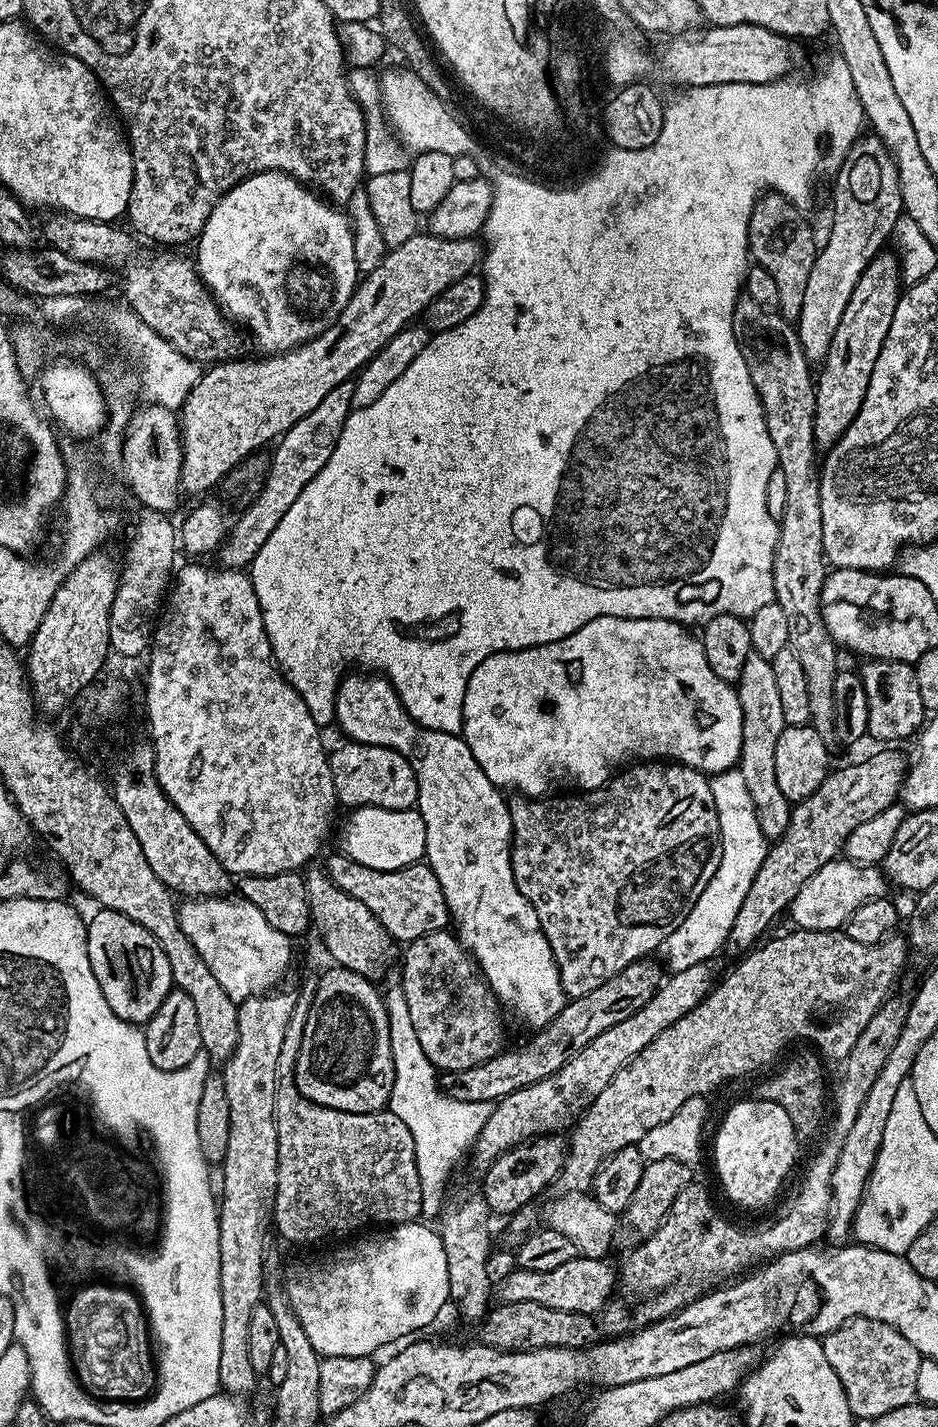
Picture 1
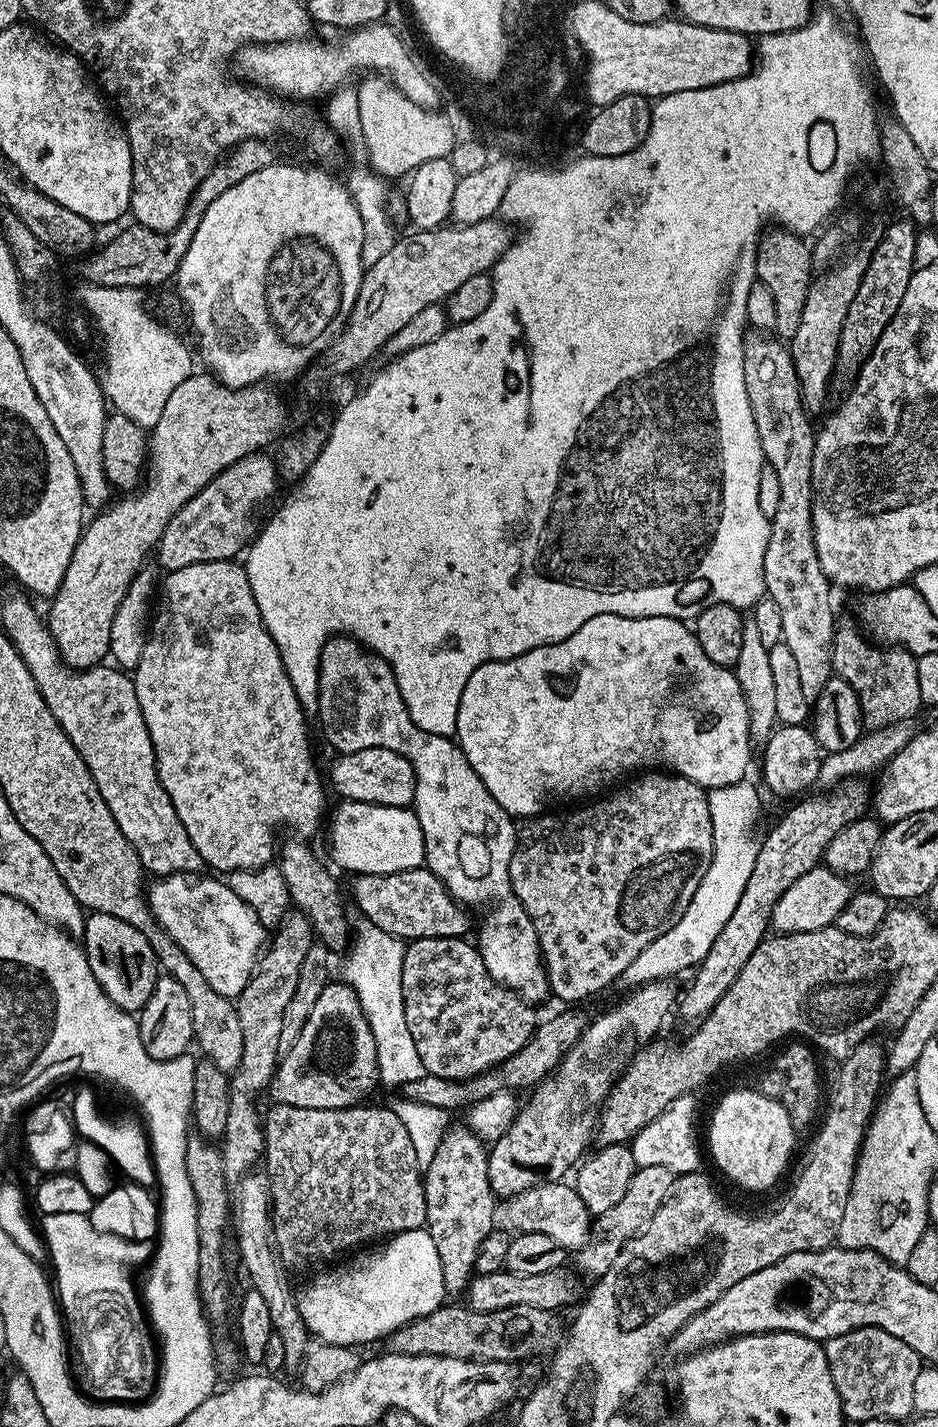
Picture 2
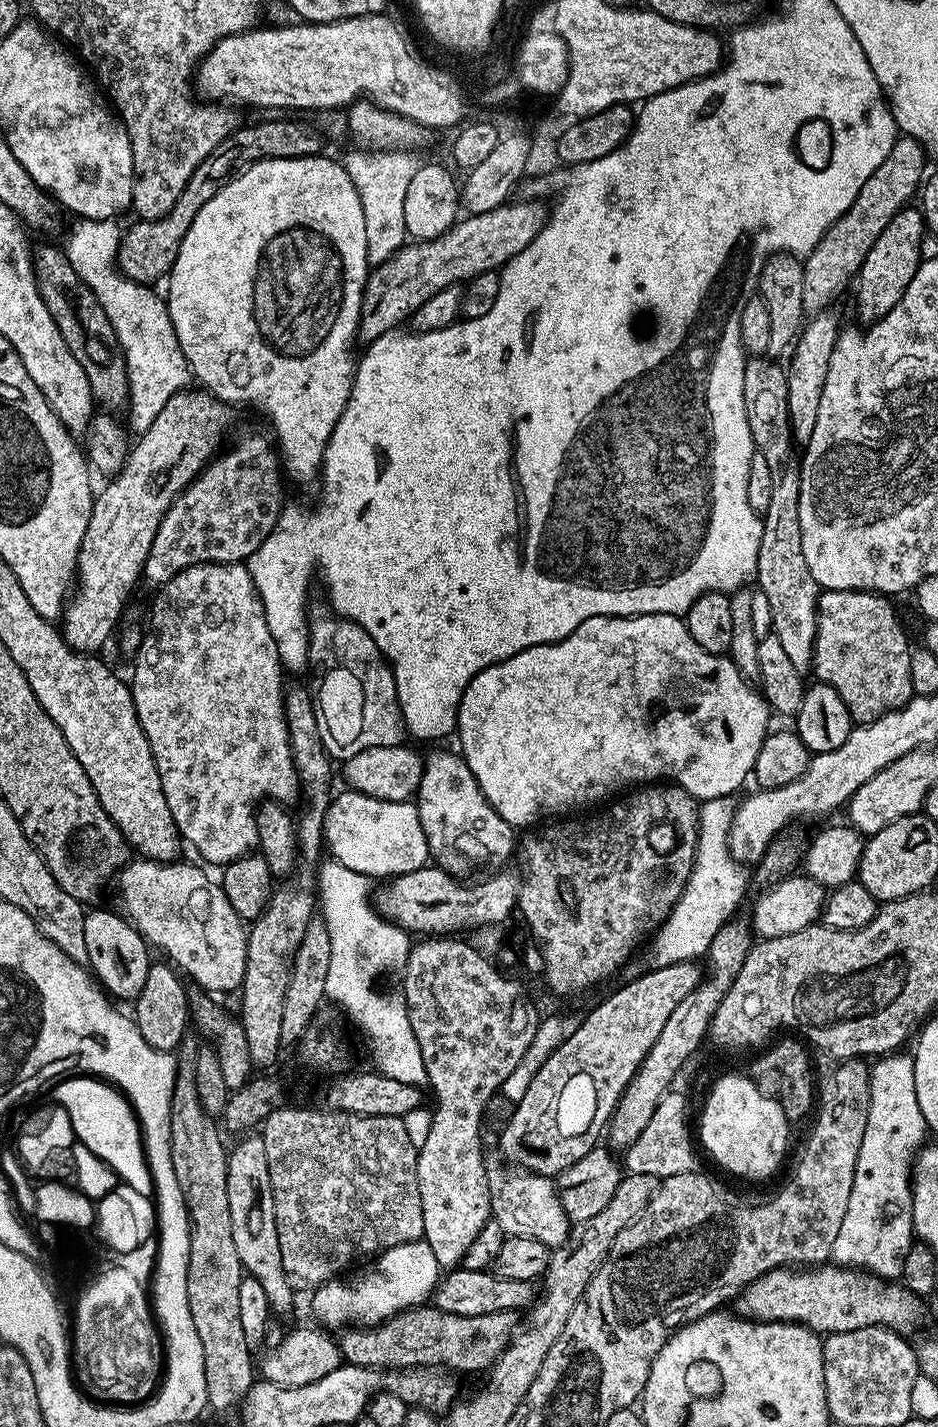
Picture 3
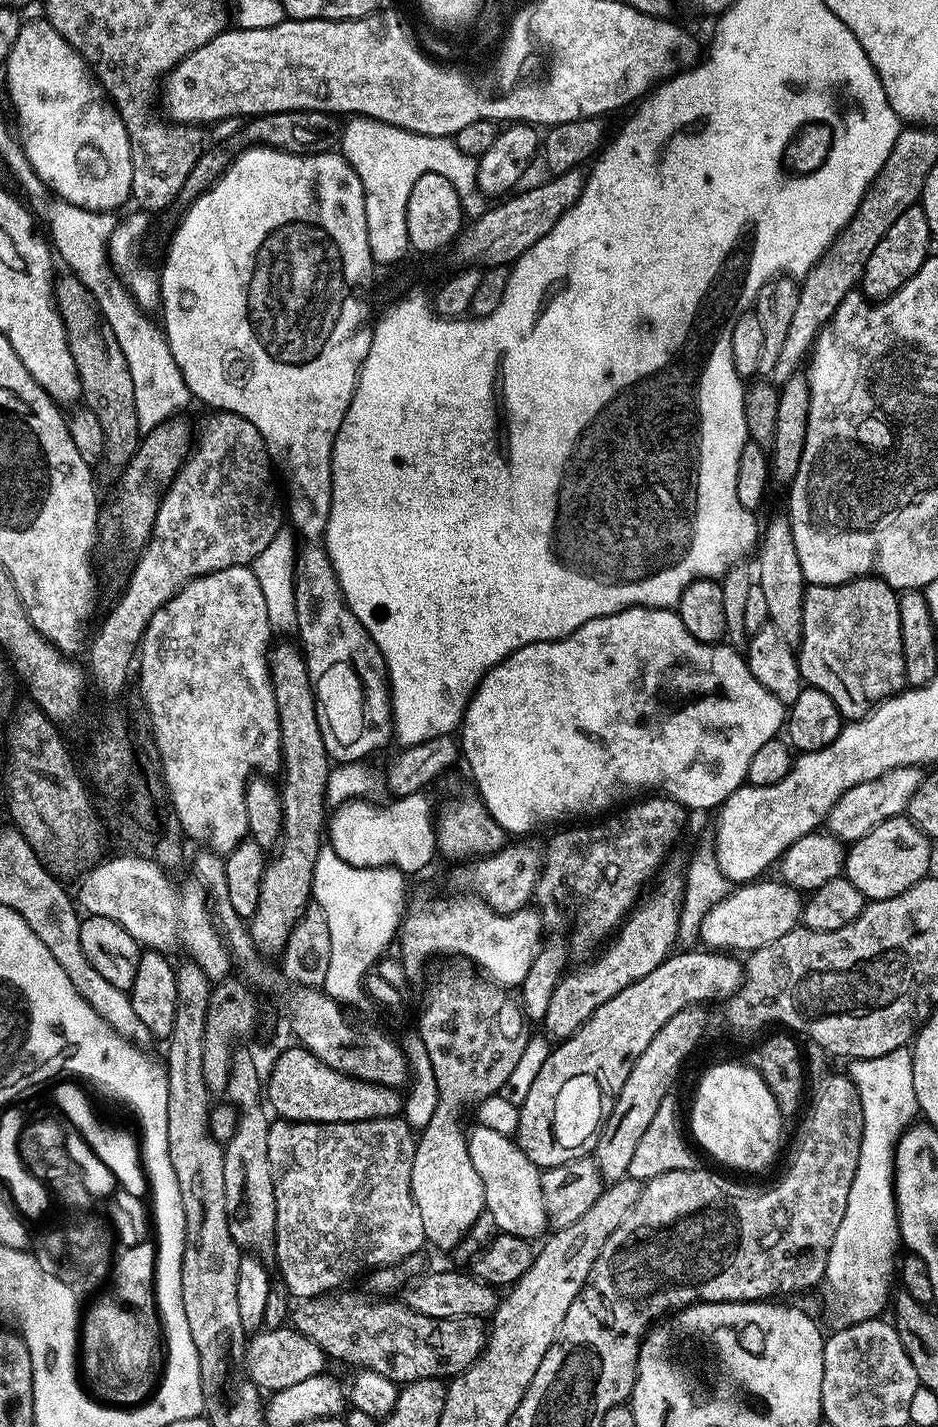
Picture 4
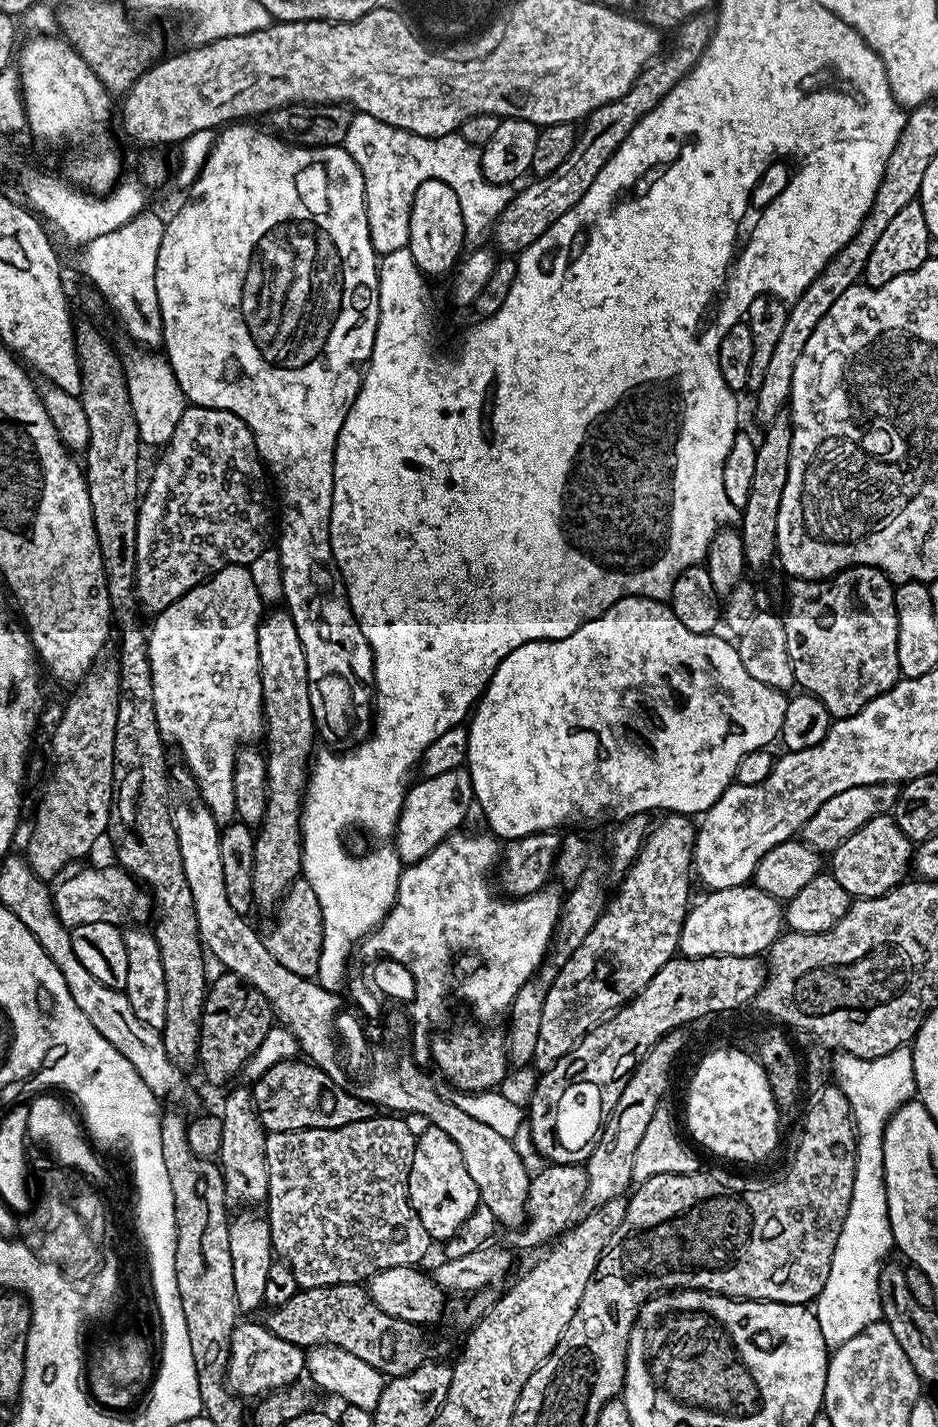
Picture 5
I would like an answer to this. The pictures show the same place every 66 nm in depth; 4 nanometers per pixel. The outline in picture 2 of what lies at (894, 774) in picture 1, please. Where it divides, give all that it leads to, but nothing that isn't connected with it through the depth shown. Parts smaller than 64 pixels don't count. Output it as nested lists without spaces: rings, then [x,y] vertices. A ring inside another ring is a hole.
[[[860,778],[842,780],[831,789],[829,796],[812,796],[800,798],[796,804],[772,829],[765,840],[759,841],[758,858],[754,862],[754,874],[750,874],[750,882],[746,882],[746,890],[742,890],[742,898],[738,898],[738,906],[734,906],[734,914],[726,921],[726,926],[718,930],[718,938],[714,938],[714,946],[710,946],[710,954],[702,958],[695,969],[696,977],[688,989],[683,989],[678,1000],[678,1013],[688,1026],[704,1020],[718,1006],[722,994],[734,986],[734,978],[742,974],[742,966],[750,962],[750,954],[758,950],[758,946],[770,932],[772,907],[810,870],[821,867],[826,846],[850,822],[861,819],[864,811],[870,808],[870,788]]]

